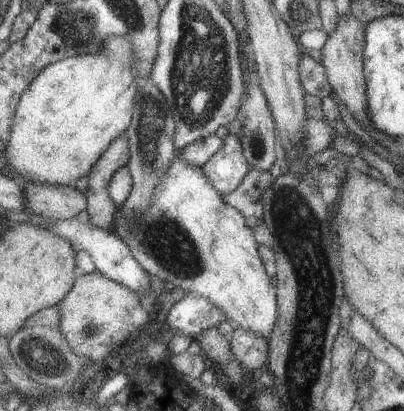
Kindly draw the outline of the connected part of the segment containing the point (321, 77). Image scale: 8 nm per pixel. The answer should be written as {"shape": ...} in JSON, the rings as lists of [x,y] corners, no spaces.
{"shape":[[[302,53],[299,58],[299,81],[306,93],[319,99],[333,92],[327,77],[326,67],[309,54]]]}

